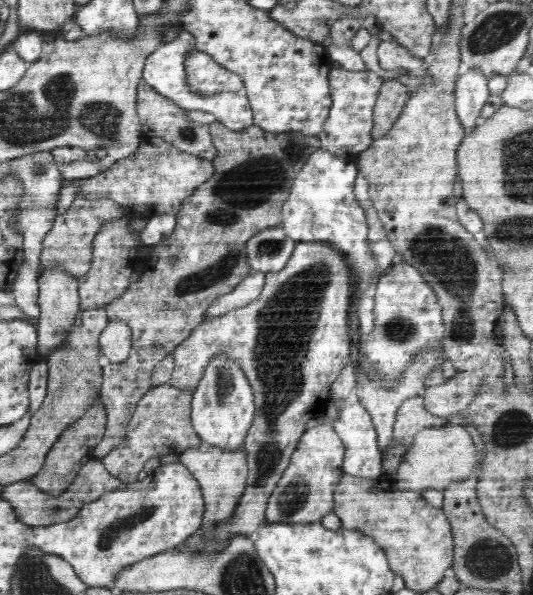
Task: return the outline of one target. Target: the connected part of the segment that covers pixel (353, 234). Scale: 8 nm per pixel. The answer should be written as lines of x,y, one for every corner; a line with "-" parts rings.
322,148
307,159
294,178
290,194
284,201
282,227
293,241
325,241
345,254
353,273
354,303
367,289
371,273
375,273
375,258
367,238
369,227
366,214
354,194
358,166

